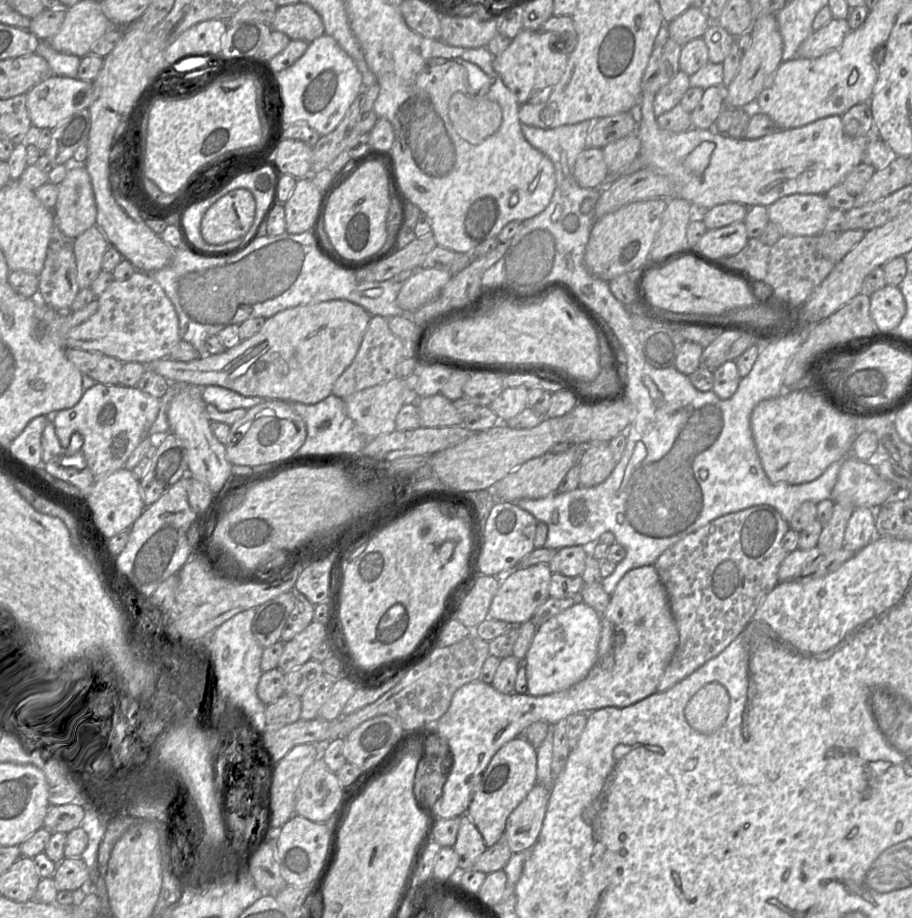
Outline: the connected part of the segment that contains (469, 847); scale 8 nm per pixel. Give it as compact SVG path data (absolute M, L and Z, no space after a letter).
M467 814L460 817L460 826L453 848L458 855L460 870L472 869L476 860L487 848L481 833Z

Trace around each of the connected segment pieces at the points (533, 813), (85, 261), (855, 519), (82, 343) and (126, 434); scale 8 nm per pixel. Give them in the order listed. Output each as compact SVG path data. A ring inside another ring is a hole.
M537 783L507 818L504 836L513 854L536 844L549 799L550 790Z
M96 225L72 240L77 283L80 289L89 289L97 278L102 270L103 255L110 246Z
M856 507L853 510L845 528L844 548L849 549L852 552L858 552L872 542L874 538L883 537L876 536L876 509L878 508Z
M136 271L128 280L114 280L97 300L97 312L65 335L66 348L96 351L122 363L148 364L168 358L181 339L175 308L162 287L148 273Z
M96 383L84 391L75 406L51 411L46 416L53 423L56 436L64 449L69 446L72 434L77 432L81 435L80 452L86 461L86 467L98 477L124 467L131 453L149 435L160 406L160 399L136 387Z

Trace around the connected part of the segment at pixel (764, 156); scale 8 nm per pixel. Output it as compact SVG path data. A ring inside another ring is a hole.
M641 90L639 98L642 120L637 135L641 142L642 167L666 175L673 182L673 196L688 201L696 211L728 202L746 207L769 206L783 196L797 193L825 195L863 162L869 141L868 137L846 135L841 117L837 115L758 139L733 139L714 129L667 132L657 124L654 95Z

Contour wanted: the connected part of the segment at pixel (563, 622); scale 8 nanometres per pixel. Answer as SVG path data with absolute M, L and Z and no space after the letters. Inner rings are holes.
M576 602L539 626L522 662L526 668L527 694L545 696L582 681L597 661L600 637L601 616L584 602Z

